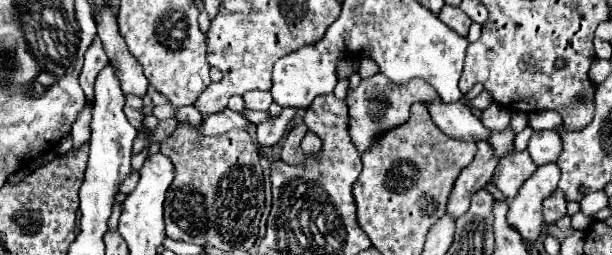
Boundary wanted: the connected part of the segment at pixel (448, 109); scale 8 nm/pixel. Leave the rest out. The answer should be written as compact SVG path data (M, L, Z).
M442 100L428 102L428 110L436 126L454 140L476 144L480 140L490 138L490 130L484 128L480 118L476 118L472 110L462 102L454 102L454 104L446 104Z

